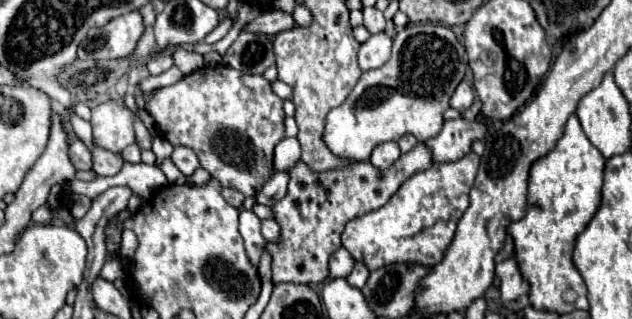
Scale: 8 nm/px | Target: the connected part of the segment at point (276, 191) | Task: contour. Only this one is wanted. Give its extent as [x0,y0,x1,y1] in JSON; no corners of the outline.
[256,172,288,204]

